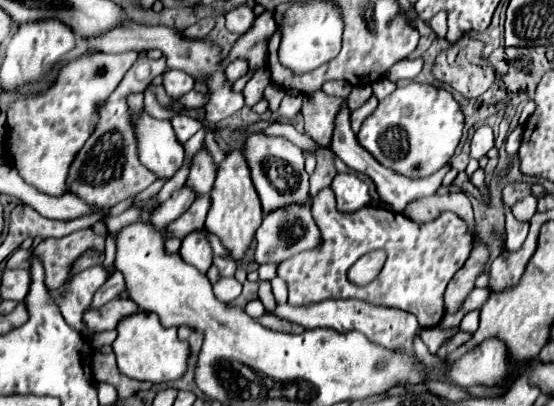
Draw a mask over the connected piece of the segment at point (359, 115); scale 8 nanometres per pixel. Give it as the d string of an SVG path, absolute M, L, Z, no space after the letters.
M372 95L372 97L370 97L370 99L368 99L364 105L362 105L362 107L358 107L358 109L352 113L350 121L354 123L354 125L352 125L354 133L358 133L358 129L360 129L362 121L364 121L364 119L366 119L366 117L368 117L368 115L370 115L370 113L376 109L376 107L378 107L378 99Z

